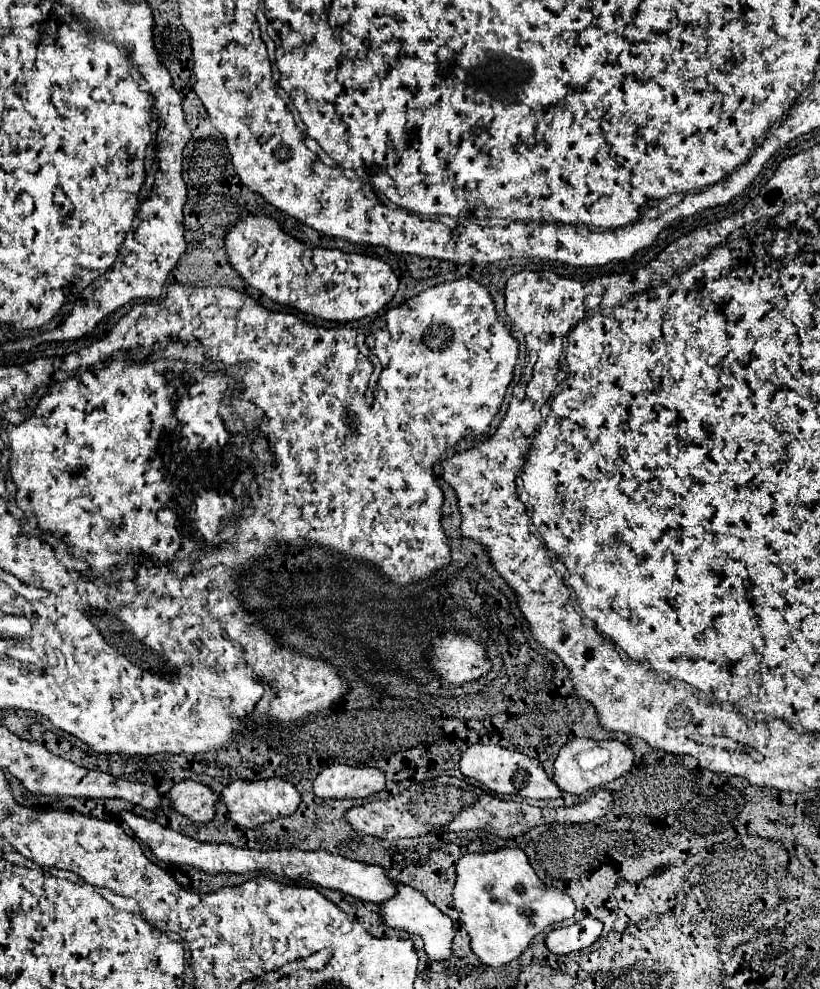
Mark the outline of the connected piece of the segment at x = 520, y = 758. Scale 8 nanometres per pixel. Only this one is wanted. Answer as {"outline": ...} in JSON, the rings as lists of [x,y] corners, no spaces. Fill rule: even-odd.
{"outline":[[[471,745],[459,761],[459,769],[465,777],[477,779],[481,785],[485,785],[489,791],[497,795],[517,795],[523,799],[555,799],[561,795],[557,785],[545,775],[541,763],[537,759],[531,759],[519,751],[503,749],[499,745]]]}

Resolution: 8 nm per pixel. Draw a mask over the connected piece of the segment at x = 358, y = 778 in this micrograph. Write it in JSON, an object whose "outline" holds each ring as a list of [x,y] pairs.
{"outline":[[[331,765],[313,781],[313,791],[321,799],[361,799],[379,793],[385,787],[385,775],[373,767]]]}

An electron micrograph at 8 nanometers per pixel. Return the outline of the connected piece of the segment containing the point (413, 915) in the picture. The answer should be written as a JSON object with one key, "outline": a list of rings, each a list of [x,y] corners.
{"outline":[[[393,881],[393,883],[397,887],[397,893],[379,905],[379,909],[381,909],[379,915],[381,915],[383,923],[387,923],[389,927],[395,927],[395,929],[403,929],[407,933],[419,935],[425,941],[425,951],[427,951],[429,959],[439,961],[439,959],[451,957],[451,941],[455,935],[453,921],[443,911],[439,911],[433,903],[429,903],[425,899],[425,895],[421,895],[413,887],[397,883],[397,881]]]}

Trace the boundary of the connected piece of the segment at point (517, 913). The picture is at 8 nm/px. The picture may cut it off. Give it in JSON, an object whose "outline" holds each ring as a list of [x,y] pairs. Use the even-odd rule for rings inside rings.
{"outline":[[[507,847],[495,853],[469,853],[459,859],[453,905],[471,937],[473,953],[493,967],[511,963],[535,935],[575,915],[573,899],[559,889],[547,889],[529,865],[527,855],[521,849]]]}

